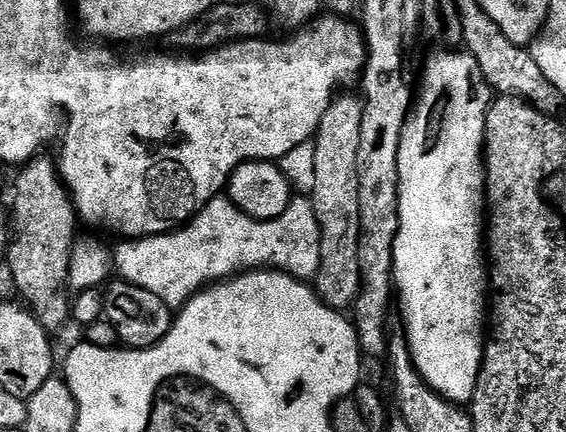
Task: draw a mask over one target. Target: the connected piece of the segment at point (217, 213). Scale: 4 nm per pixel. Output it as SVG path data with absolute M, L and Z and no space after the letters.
M215 197L190 220L189 223L173 230L168 231L164 235L148 235L145 239L132 239L129 241L122 241L118 247L118 252L115 250L112 255L112 263L118 271L123 280L127 283L135 283L140 289L148 289L148 293L156 293L156 297L160 297L160 301L164 301L171 309L180 309L193 295L202 290L203 287L210 286L211 283L217 283L221 280L231 278L239 273L253 271L255 269L273 269L282 271L285 275L291 275L293 279L300 279L303 281L313 280L314 276L318 274L320 269L320 225L316 221L316 213L314 212L313 202L306 197L291 198L290 204L280 217L275 219L252 219L245 214L238 211L229 198Z

